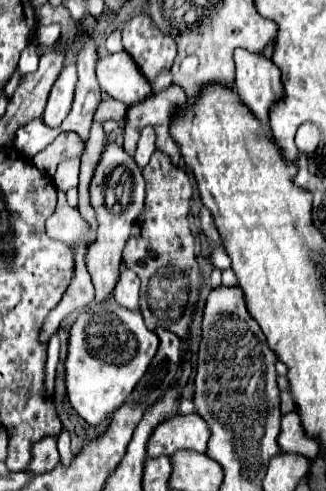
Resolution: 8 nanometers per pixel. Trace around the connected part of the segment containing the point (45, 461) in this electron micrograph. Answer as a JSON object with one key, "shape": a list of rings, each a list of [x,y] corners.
{"shape":[[[48,437],[48,439],[42,439],[40,443],[36,443],[36,447],[32,447],[32,463],[30,463],[28,471],[46,473],[46,471],[52,471],[56,467],[56,463],[60,463],[56,437]]]}

